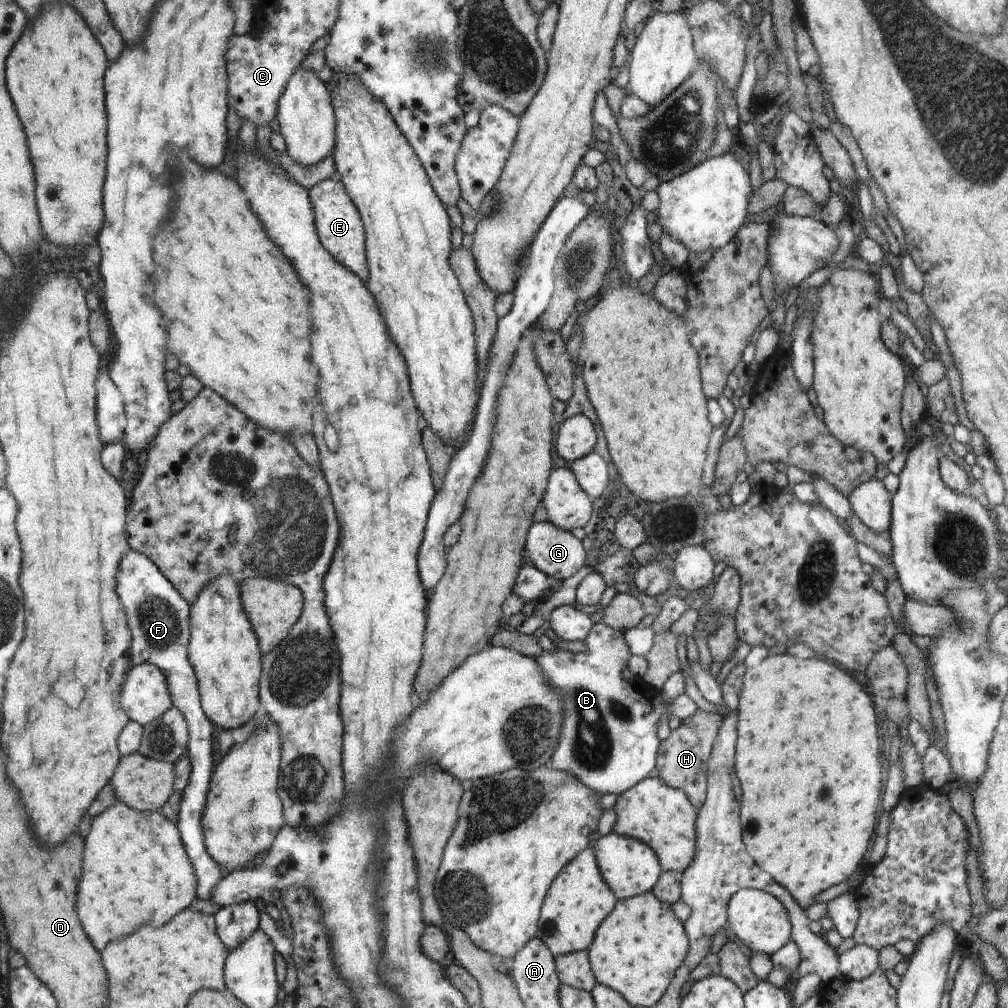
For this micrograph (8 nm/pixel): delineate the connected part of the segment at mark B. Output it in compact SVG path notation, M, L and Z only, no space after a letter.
M603 622L596 623L583 642L586 646L586 652L572 653L571 651L544 651L536 659L537 663L549 676L551 683L557 688L561 701L563 702L564 718L563 726L561 727L560 741L547 766L574 775L579 779L579 782L583 782L585 785L592 787L592 790L598 791L600 794L614 793L619 795L626 792L628 789L631 789L634 785L638 785L643 779L652 777L652 774L656 774L656 765L660 757L660 748L664 742L664 738L660 738L660 726L664 726L664 718L661 718L661 716L665 713L667 717L672 715L669 713L668 707L674 703L680 694L684 694L685 676L681 671L675 672L668 680L666 680L666 682L664 682L664 686L661 688L661 695L658 698L648 698L648 694L644 694L644 690L641 690L640 686L636 686L636 676L628 669L628 660L631 655L629 654L629 648L624 640L623 633L614 630Z

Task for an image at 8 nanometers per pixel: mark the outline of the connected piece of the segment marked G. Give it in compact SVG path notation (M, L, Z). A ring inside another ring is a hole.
M544 521L532 525L525 554L540 572L564 581L586 565L587 551L570 531L556 530L552 523Z

